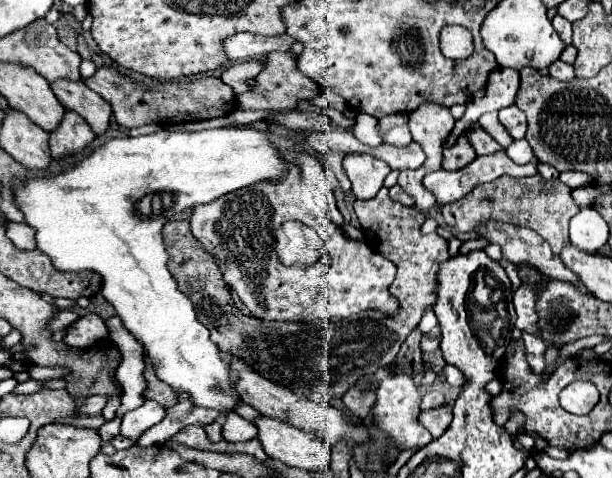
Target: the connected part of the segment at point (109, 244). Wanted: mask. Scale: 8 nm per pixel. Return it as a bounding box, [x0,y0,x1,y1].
[16,129,288,415]

